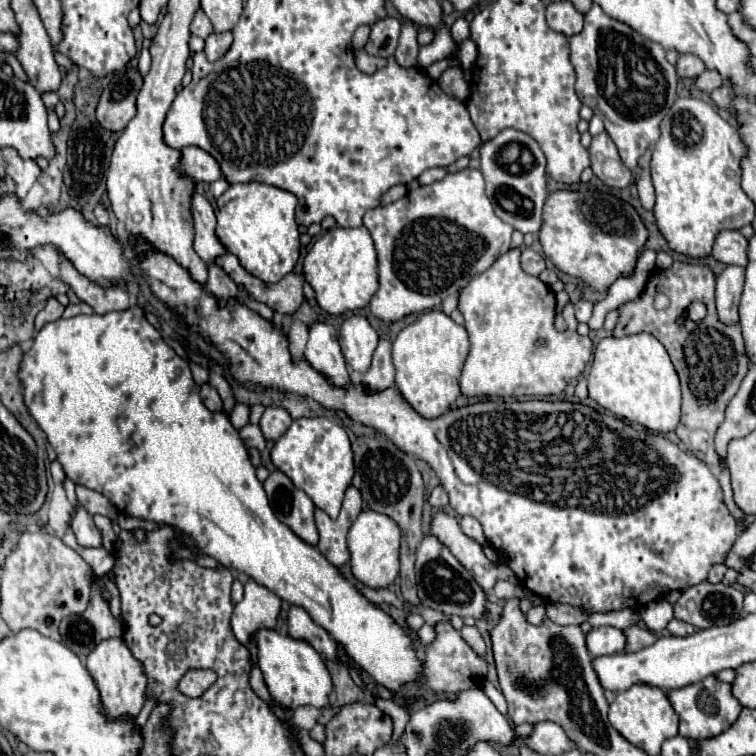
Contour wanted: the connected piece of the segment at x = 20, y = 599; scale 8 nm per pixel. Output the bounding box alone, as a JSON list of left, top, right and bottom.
[1,530,93,636]

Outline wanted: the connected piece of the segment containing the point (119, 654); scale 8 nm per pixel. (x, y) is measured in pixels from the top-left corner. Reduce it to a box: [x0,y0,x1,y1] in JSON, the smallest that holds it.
[87,638,147,716]

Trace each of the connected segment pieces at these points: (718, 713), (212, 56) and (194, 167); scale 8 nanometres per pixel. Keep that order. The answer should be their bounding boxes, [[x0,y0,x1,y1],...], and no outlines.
[[667,676,741,740],[205,32,233,62],[177,146,221,182]]

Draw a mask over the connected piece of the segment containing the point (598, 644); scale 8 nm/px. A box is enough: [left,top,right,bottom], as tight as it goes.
[587,626,627,656]

